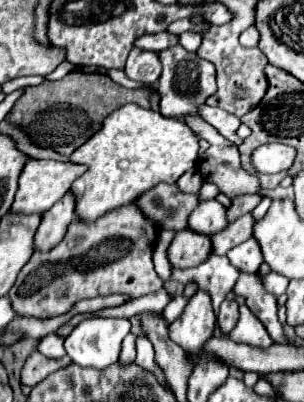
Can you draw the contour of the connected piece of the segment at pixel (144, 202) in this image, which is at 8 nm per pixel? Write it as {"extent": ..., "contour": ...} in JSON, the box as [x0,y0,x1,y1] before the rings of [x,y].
{"extent":[137,183,199,231],"contour":[[[163,183],[143,193],[143,197],[137,199],[137,205],[149,219],[155,217],[155,223],[161,229],[181,231],[187,227],[187,217],[195,205],[199,205],[199,197],[179,191],[177,185]]]}

